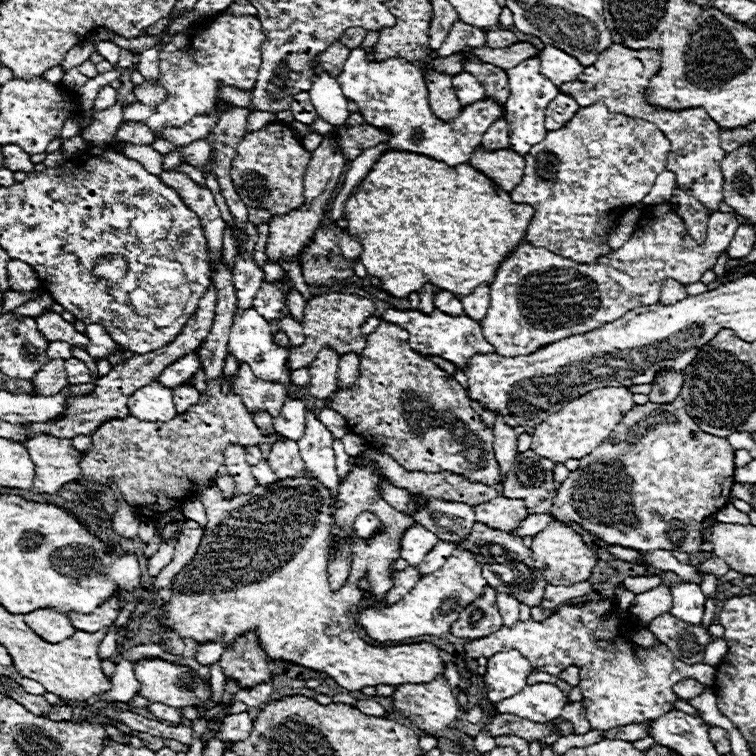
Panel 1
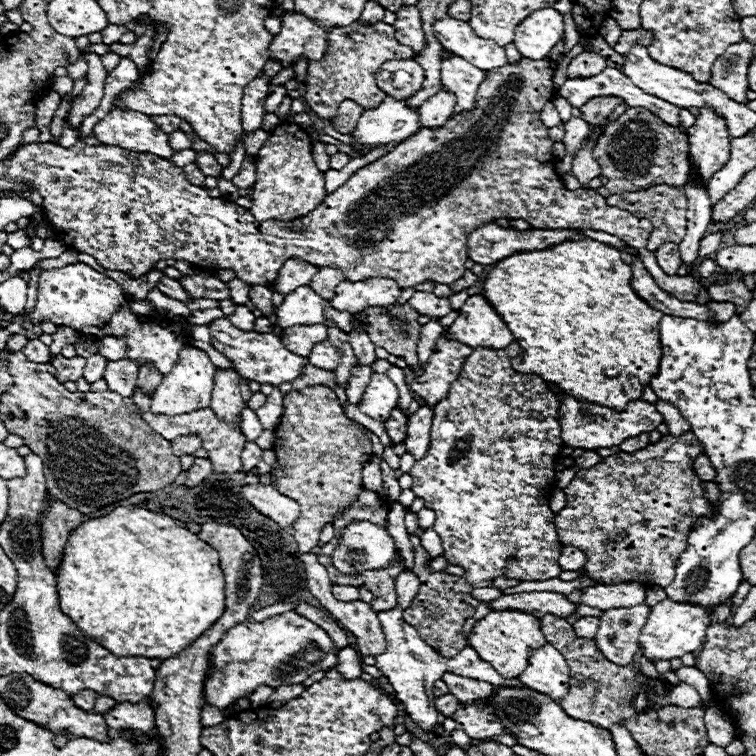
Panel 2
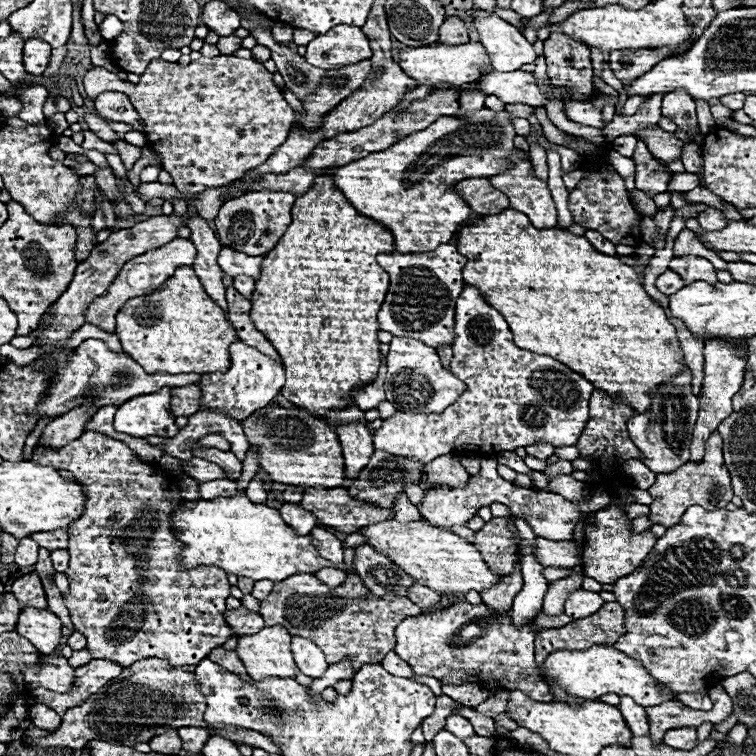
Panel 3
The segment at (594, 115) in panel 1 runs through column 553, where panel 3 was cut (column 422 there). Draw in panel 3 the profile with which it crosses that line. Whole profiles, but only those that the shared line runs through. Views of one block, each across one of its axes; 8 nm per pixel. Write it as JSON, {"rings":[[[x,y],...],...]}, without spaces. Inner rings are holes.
{"rings":[[[482,108],[480,112],[466,116],[466,120],[458,120],[456,116],[436,120],[426,130],[402,138],[388,150],[372,152],[370,156],[364,156],[340,168],[330,168],[330,176],[334,186],[352,202],[352,206],[362,216],[386,224],[386,228],[394,236],[394,248],[398,252],[430,252],[440,244],[448,244],[458,226],[472,216],[470,206],[456,192],[452,192],[454,184],[464,178],[486,178],[494,176],[494,172],[504,172],[510,166],[506,164],[506,156],[510,152],[526,156],[522,150],[514,148],[514,136],[516,132],[512,128],[512,116],[508,112],[494,114],[492,110]]]}

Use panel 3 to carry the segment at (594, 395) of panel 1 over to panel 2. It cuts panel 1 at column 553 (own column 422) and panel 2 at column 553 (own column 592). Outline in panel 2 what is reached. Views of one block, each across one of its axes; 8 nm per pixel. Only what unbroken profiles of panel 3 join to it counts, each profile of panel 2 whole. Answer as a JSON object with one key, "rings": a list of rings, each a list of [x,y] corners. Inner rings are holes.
{"rings":[[[550,386],[554,392],[558,392],[560,396],[560,426],[562,426],[562,440],[566,446],[572,448],[584,448],[584,450],[596,450],[596,448],[612,448],[612,446],[620,446],[624,440],[634,438],[642,432],[652,432],[656,430],[664,418],[662,414],[656,410],[654,404],[646,402],[646,400],[634,400],[626,406],[624,412],[616,412],[612,408],[604,408],[598,404],[588,404],[588,402],[578,402],[572,396],[562,394],[556,386]]]}

